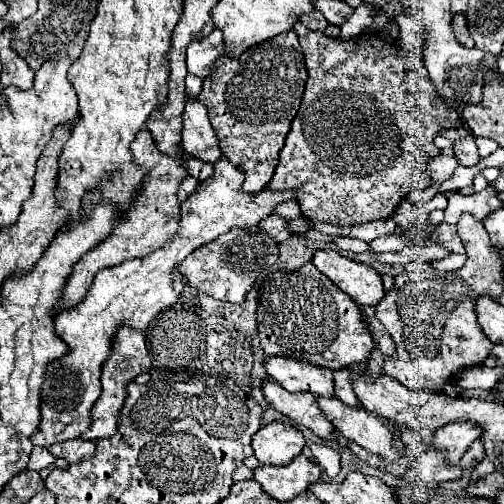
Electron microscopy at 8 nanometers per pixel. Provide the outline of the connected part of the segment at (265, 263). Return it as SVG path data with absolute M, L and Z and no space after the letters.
M234 227L226 235L218 237L218 241L202 247L202 251L190 253L178 267L186 277L186 283L194 289L204 291L214 299L240 303L260 273L272 267L276 259L278 243L270 239L260 227Z

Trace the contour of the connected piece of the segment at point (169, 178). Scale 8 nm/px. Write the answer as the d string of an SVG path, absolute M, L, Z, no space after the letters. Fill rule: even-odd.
M142 129L138 133L138 139L132 143L132 155L134 159L138 159L138 165L144 165L150 169L150 173L146 175L146 183L142 183L142 191L140 197L128 207L126 211L126 221L120 223L112 235L108 235L108 239L104 239L98 247L94 247L94 251L88 251L78 265L74 265L74 271L64 287L64 295L62 301L58 303L58 309L62 307L70 307L76 301L82 301L82 297L86 295L86 291L90 289L90 283L94 279L94 275L100 269L106 267L114 267L126 259L132 257L142 257L150 251L158 251L162 247L162 243L166 243L180 225L180 201L178 201L178 187L182 183L184 177L188 177L188 169L184 167L186 157L170 157L170 155L162 155L162 151L158 149L154 137L150 135L148 129Z

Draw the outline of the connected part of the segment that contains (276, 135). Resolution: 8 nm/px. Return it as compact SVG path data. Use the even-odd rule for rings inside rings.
M286 31L246 49L238 59L218 57L212 73L204 79L198 99L208 107L210 123L220 141L220 149L232 163L246 171L242 189L248 193L262 191L278 165L278 153L290 133L306 83L304 55L298 45L298 35Z

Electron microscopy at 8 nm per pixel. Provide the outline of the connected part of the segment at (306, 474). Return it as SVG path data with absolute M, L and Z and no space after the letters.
M298 455L294 461L290 461L290 465L284 467L260 465L254 469L254 479L270 497L278 501L290 501L304 493L310 483L320 479L320 475L320 467L304 455Z

